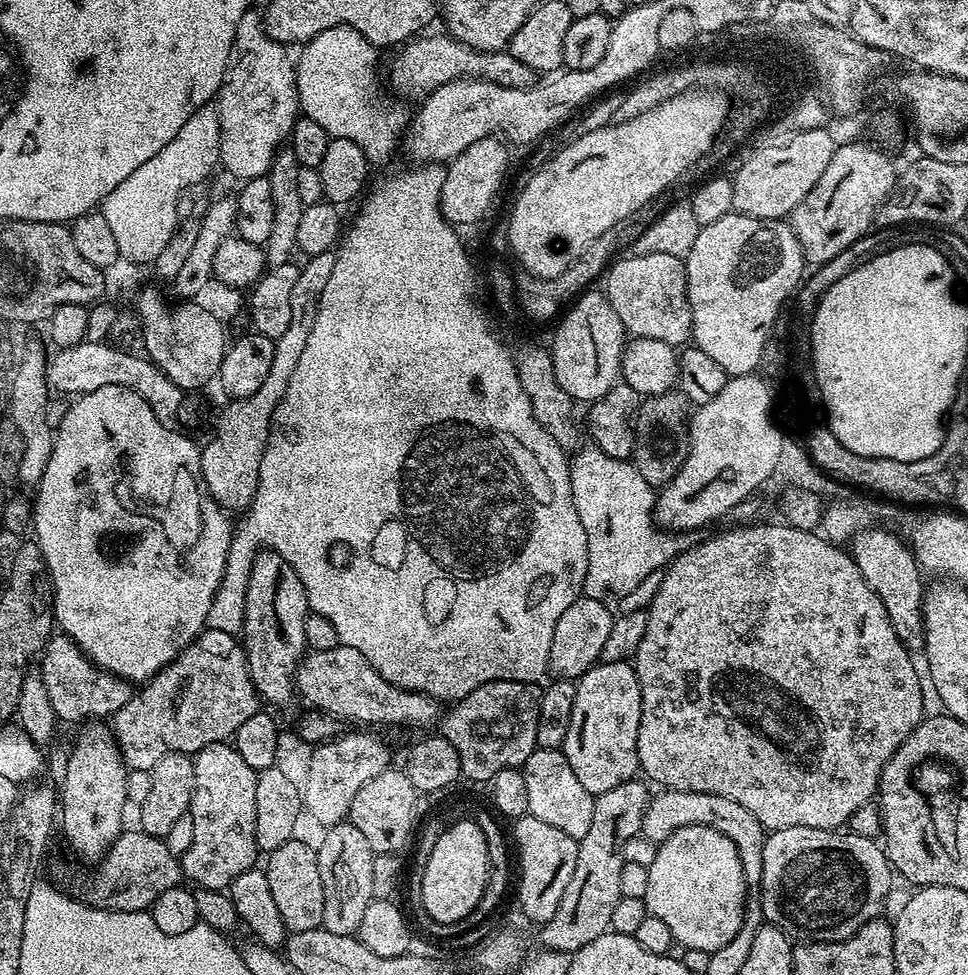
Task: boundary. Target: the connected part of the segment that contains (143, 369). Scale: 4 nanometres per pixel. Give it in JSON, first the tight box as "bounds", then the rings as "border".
{"bounds":[54,343,200,425],"border":[[[83,343],[58,350],[58,360],[62,364],[56,368],[54,390],[60,394],[83,394],[102,390],[102,386],[126,386],[140,395],[154,410],[158,419],[165,422],[175,422],[177,425],[192,424],[200,416],[200,408],[191,400],[189,393],[179,388],[151,360],[143,355],[135,356],[132,352],[123,352],[120,348],[111,348],[111,343]]]}

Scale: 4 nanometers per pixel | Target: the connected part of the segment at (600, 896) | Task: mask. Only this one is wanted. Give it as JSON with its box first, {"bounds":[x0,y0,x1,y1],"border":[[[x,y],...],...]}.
{"bounds":[539,778,650,954],"border":[[[633,778],[596,797],[586,838],[578,841],[578,862],[574,862],[574,874],[570,874],[562,902],[558,902],[554,918],[539,925],[540,944],[545,949],[574,954],[609,931],[610,914],[614,914],[614,906],[618,906],[622,898],[621,873],[626,861],[624,847],[628,840],[640,836],[642,818],[650,799],[647,787],[649,785],[643,779]]]}

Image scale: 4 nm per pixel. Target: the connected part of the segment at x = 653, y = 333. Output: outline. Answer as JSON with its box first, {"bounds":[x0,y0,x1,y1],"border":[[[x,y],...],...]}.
{"bounds":[606,254,692,346],"border":[[[674,254],[625,256],[625,260],[617,259],[606,272],[606,295],[625,333],[632,338],[654,338],[654,342],[673,346],[687,345],[692,340],[692,311],[684,260]]]}

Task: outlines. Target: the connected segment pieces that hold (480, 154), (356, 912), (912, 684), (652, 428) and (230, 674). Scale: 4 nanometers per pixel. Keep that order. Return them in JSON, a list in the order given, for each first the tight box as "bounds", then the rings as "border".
[{"bounds":[440,135,508,226],"border":[[[495,135],[484,136],[474,146],[466,146],[458,158],[448,165],[446,182],[442,182],[440,209],[444,217],[453,226],[476,224],[488,212],[488,207],[496,200],[500,187],[504,184],[504,175],[508,172],[508,148],[503,139]]]},{"bounds":[316,822,373,936],"border":[[[351,822],[331,825],[316,848],[318,874],[322,874],[322,922],[333,934],[356,936],[366,915],[366,906],[372,901],[370,890],[373,850],[370,842]]]},{"bounds":[634,522,925,832],"border":[[[753,522],[743,526],[732,526],[729,527],[729,532],[720,532],[717,536],[702,541],[701,544],[700,541],[693,543],[692,547],[681,552],[671,564],[667,565],[666,571],[659,577],[659,580],[661,579],[660,585],[657,586],[656,593],[652,596],[652,605],[647,605],[646,608],[648,614],[646,634],[642,634],[642,642],[638,642],[638,650],[634,657],[636,677],[640,683],[640,693],[642,694],[642,710],[640,711],[640,725],[638,726],[639,771],[641,773],[645,772],[643,775],[653,785],[655,785],[654,783],[660,784],[656,786],[664,790],[673,788],[674,790],[690,790],[702,794],[722,794],[722,798],[734,798],[734,802],[746,806],[746,810],[750,810],[750,814],[754,814],[754,818],[758,818],[760,825],[768,832],[786,830],[790,826],[806,826],[807,828],[826,830],[827,832],[840,830],[847,825],[850,814],[854,814],[854,810],[858,810],[858,806],[869,803],[877,795],[880,787],[880,775],[886,766],[886,762],[890,762],[890,758],[896,753],[898,746],[902,746],[902,742],[906,742],[909,734],[918,727],[921,720],[925,719],[924,692],[920,689],[920,676],[916,673],[915,662],[912,661],[915,660],[913,653],[909,652],[908,647],[900,641],[898,634],[894,634],[894,626],[890,626],[886,606],[882,606],[878,594],[874,594],[874,590],[870,590],[870,586],[866,586],[866,578],[862,578],[862,570],[858,570],[858,566],[852,561],[851,555],[841,545],[824,539],[823,535],[817,534],[815,531],[794,529],[785,522],[777,522],[778,524],[764,523]]]},{"bounds":[630,390,690,486],"border":[[[673,390],[647,397],[635,415],[636,444],[630,457],[638,474],[653,486],[669,484],[688,457],[688,421],[690,401],[683,392]]]},{"bounds":[110,628,262,771],"border":[[[208,628],[200,633],[191,644],[186,645],[161,672],[143,685],[141,690],[133,691],[130,702],[122,706],[111,717],[110,727],[116,735],[116,745],[130,770],[152,771],[154,762],[171,752],[195,754],[211,744],[222,744],[235,737],[238,726],[250,718],[250,714],[261,711],[262,701],[246,662],[243,643],[236,636],[222,630]]]}]

